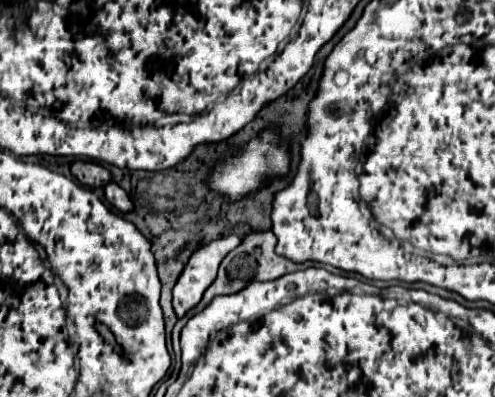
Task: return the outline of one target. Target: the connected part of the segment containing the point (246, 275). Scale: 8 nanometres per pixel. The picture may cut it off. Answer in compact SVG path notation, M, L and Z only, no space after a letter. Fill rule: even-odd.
M254 230L254 232L250 232L250 234L244 234L240 246L236 246L236 248L222 260L220 270L218 270L218 276L216 276L214 284L204 292L204 298L200 300L200 304L198 304L194 310L190 310L184 318L178 320L178 324L176 324L176 328L174 328L174 334L180 332L180 328L186 324L188 318L192 318L194 314L202 312L202 310L210 304L210 300L212 300L214 296L220 296L220 294L234 294L234 292L242 290L242 288L246 288L246 286L248 286L250 282L254 282L254 280L276 280L276 278L280 278L280 276L284 276L284 274L288 274L288 272L294 272L294 270L304 268L304 266L300 266L300 264L296 264L296 262L292 262L292 260L288 260L288 258L280 258L280 256L274 252L274 246L276 246L276 238L274 238L274 234L272 234L270 230L264 230L264 232L262 232L262 230Z

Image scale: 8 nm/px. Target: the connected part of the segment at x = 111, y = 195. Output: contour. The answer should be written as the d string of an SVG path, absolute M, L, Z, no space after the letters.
M108 184L108 186L104 188L104 192L106 192L106 200L108 200L114 208L118 208L122 214L132 212L132 200L128 198L128 194L126 194L118 184Z

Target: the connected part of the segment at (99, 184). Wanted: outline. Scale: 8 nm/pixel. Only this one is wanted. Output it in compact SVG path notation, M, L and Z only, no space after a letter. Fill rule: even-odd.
M74 162L72 164L72 174L90 188L104 188L108 182L112 182L112 174L94 162Z

